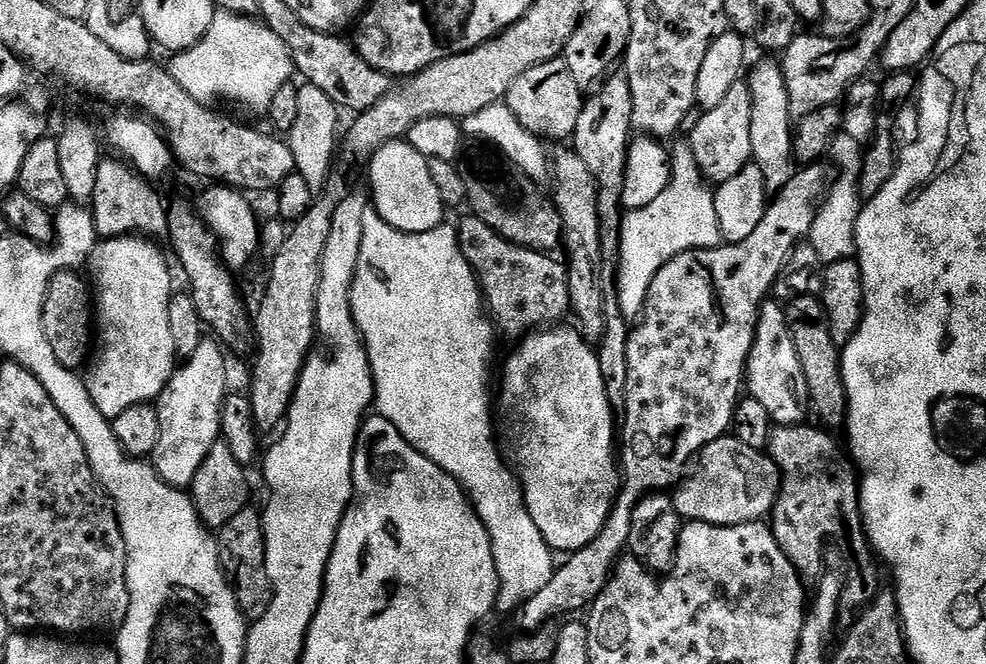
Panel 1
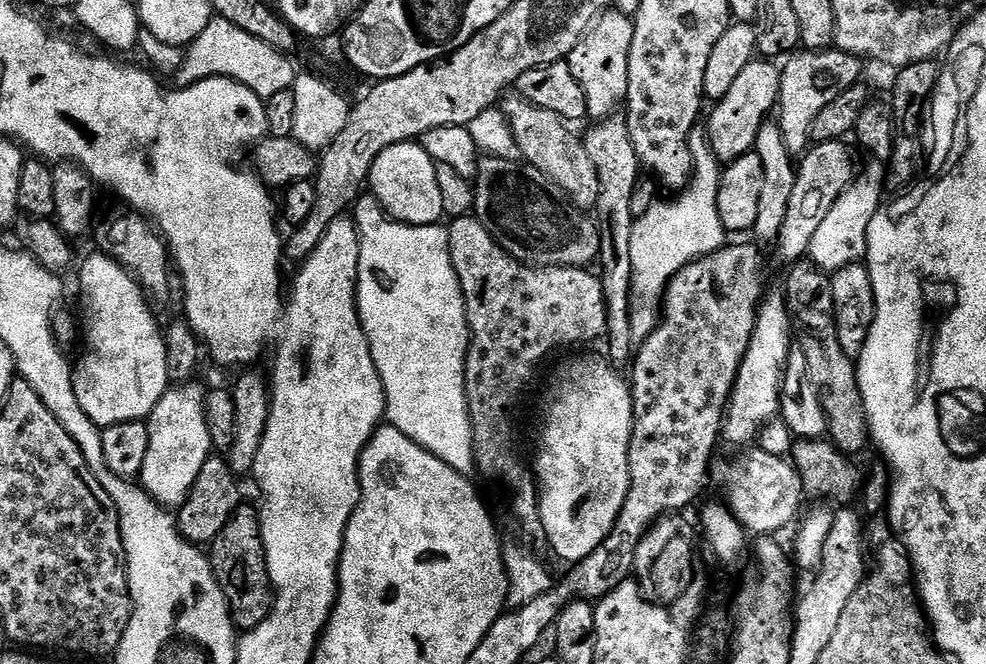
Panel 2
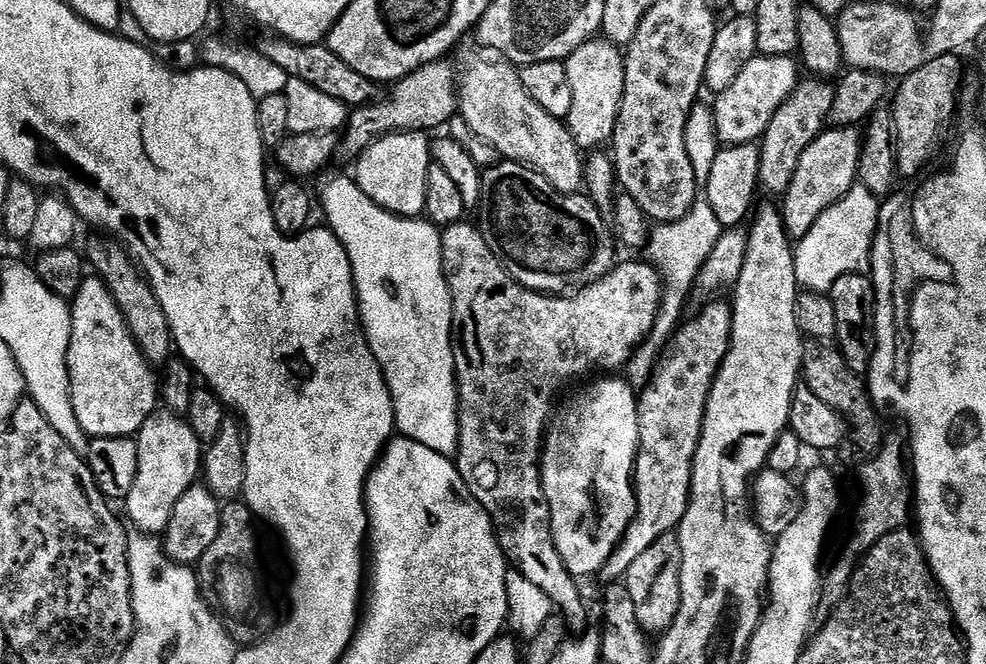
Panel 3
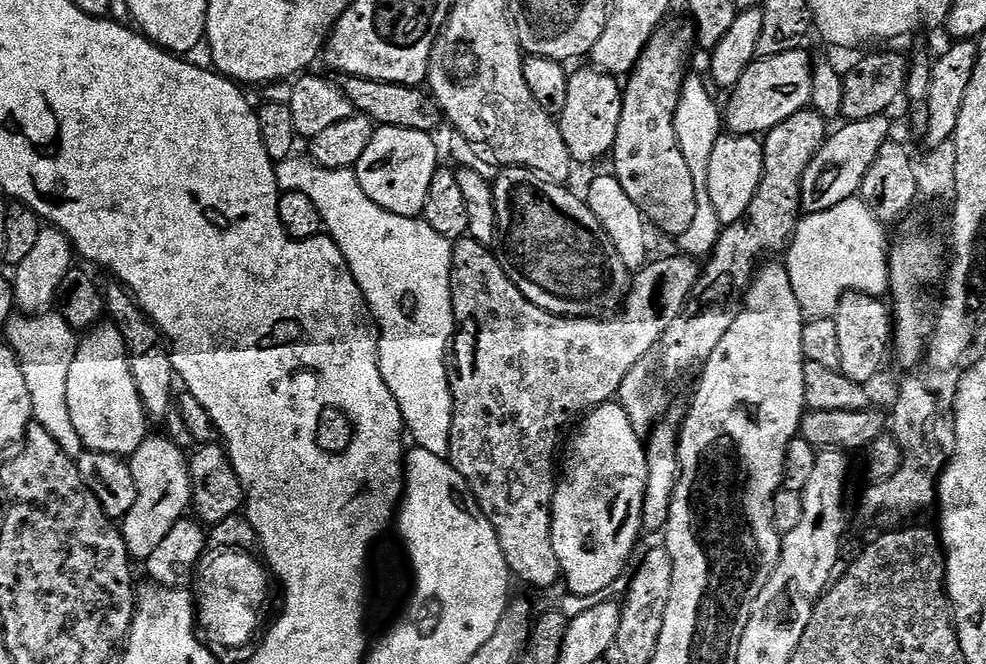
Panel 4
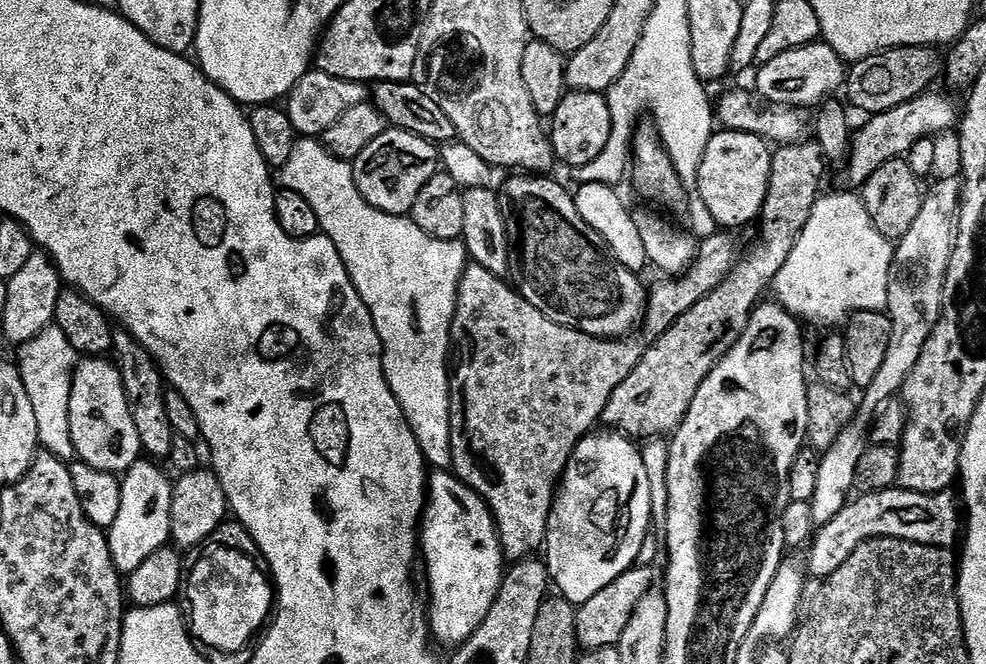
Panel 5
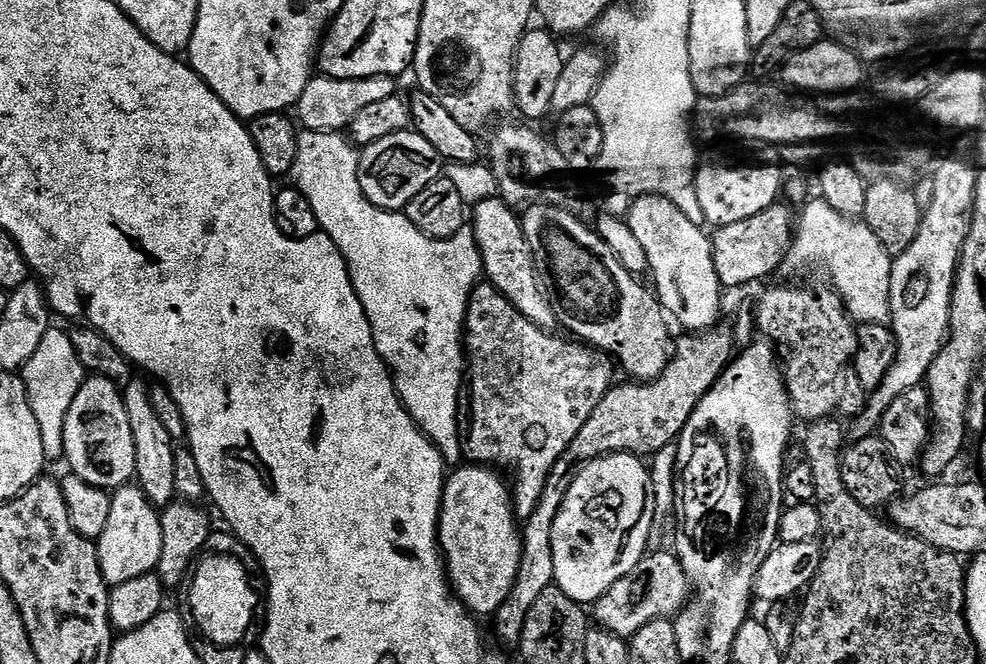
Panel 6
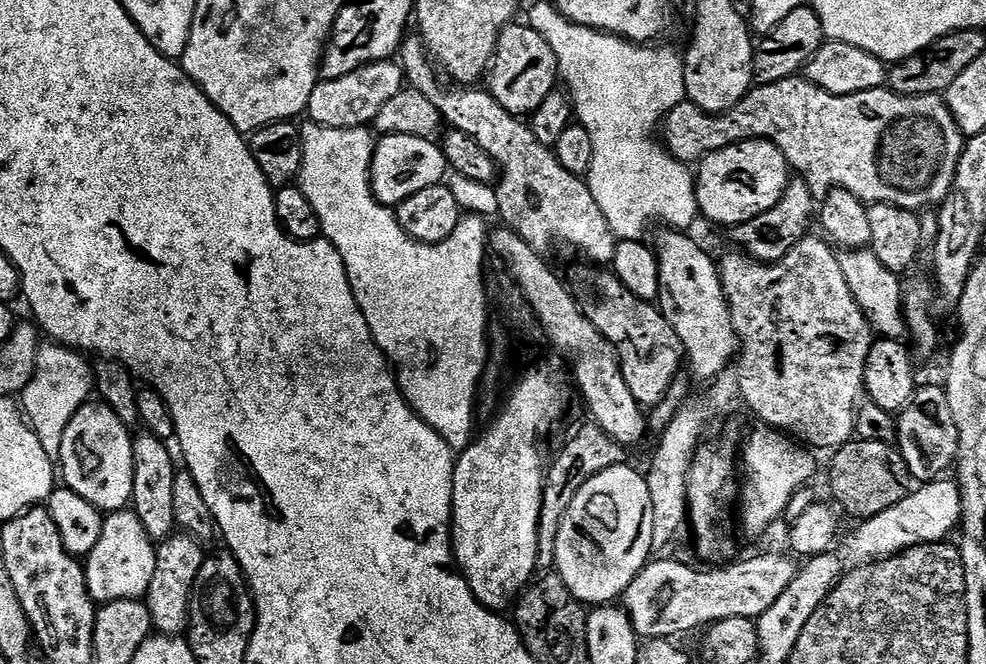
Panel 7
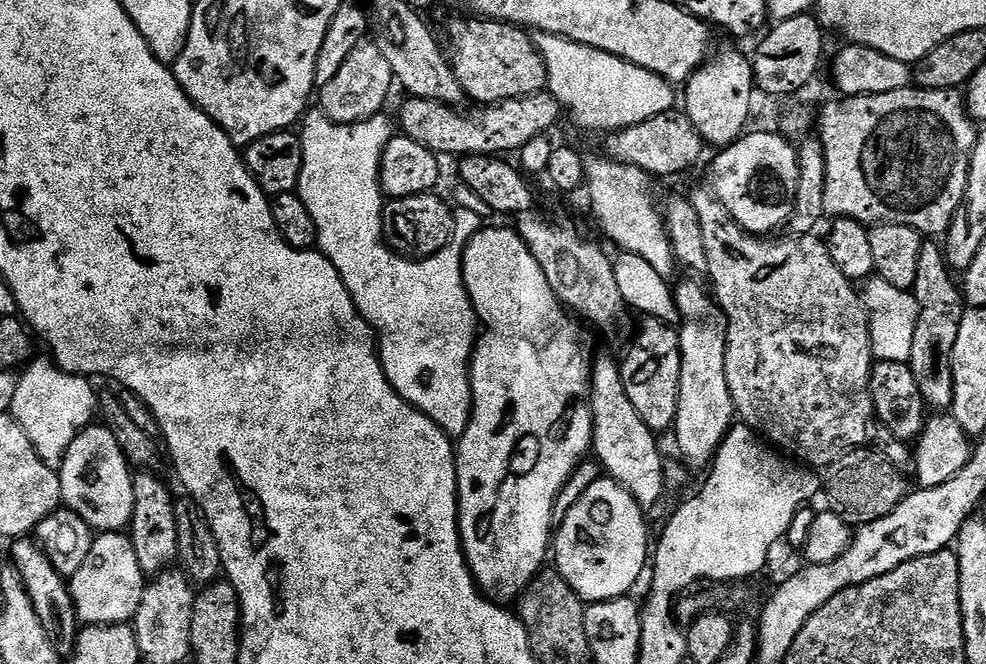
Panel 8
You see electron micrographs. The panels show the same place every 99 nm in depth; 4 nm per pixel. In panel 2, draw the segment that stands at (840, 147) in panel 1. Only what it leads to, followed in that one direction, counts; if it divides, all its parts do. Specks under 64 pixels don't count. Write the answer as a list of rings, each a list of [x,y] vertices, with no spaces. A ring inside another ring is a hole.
[[[869,163],[864,173],[857,175],[848,189],[834,202],[830,214],[822,218],[818,230],[810,242],[807,259],[817,264],[821,270],[829,274],[837,272],[842,266],[861,263],[868,255],[868,231],[870,218],[882,207],[880,195],[885,195],[886,189],[882,183],[882,168],[879,163]]]

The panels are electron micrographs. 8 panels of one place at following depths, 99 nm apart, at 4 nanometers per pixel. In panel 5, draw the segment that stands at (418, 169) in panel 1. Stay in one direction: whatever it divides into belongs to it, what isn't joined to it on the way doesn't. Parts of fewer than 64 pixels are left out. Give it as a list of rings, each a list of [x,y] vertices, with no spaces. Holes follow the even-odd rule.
[[[389,127],[387,132],[374,138],[374,142],[370,142],[370,146],[366,146],[351,165],[354,182],[370,206],[386,214],[408,216],[414,206],[414,198],[422,194],[422,186],[426,186],[441,167],[440,160],[441,153],[431,140],[421,140],[401,128]]]

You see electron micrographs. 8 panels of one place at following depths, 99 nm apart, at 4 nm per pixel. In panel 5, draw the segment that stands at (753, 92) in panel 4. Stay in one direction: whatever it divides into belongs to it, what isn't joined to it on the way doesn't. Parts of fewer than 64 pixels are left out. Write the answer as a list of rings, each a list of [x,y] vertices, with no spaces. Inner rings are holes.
[[[823,42],[807,44],[798,50],[786,50],[786,54],[778,54],[778,58],[759,65],[755,72],[754,92],[765,104],[781,104],[801,110],[808,110],[811,104],[823,104],[846,84],[846,61],[829,44]]]

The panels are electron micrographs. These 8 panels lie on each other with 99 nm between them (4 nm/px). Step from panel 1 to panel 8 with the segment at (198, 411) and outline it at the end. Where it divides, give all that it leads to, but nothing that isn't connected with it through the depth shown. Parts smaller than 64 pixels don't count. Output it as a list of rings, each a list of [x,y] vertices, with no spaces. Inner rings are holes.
[[[123,531],[102,532],[93,539],[86,562],[70,578],[76,615],[85,625],[126,624],[135,617],[142,602],[146,577],[138,566],[131,535]]]

